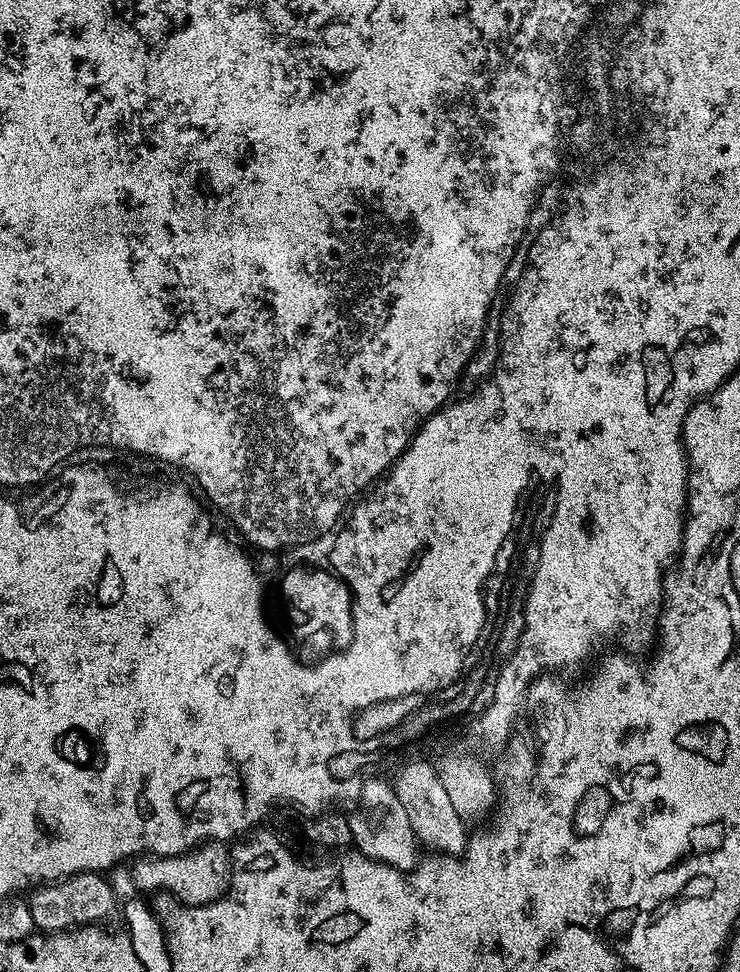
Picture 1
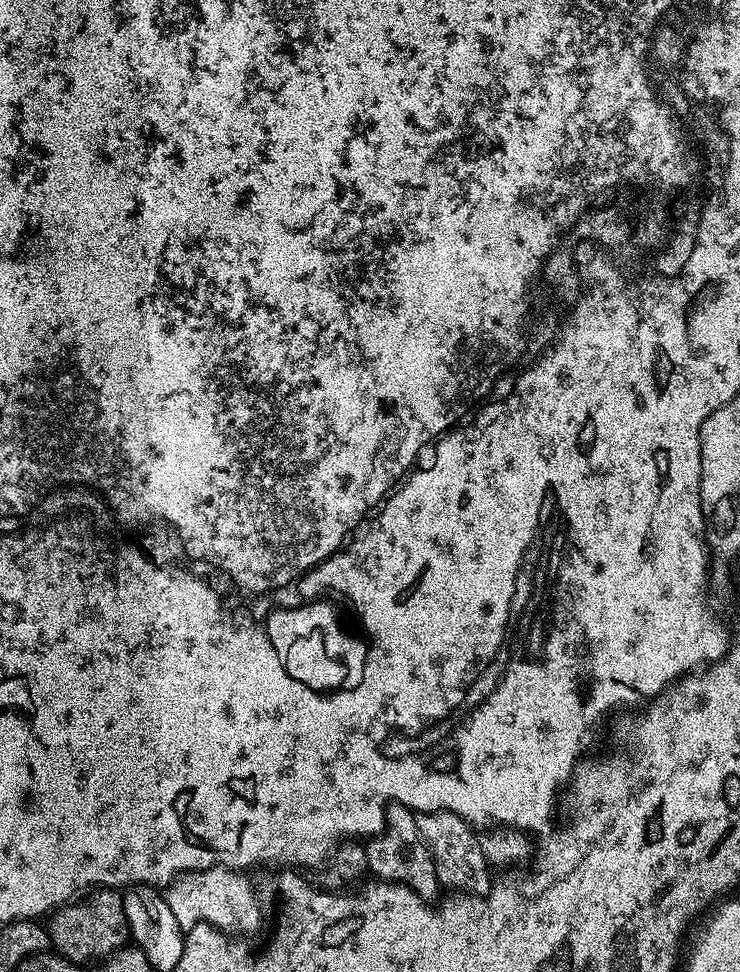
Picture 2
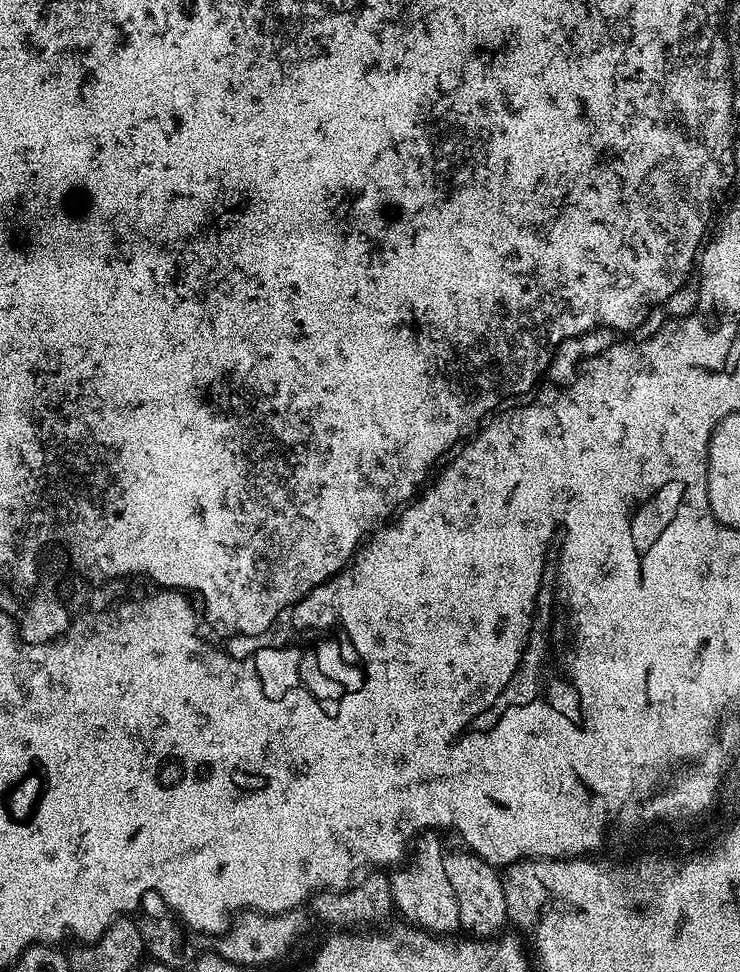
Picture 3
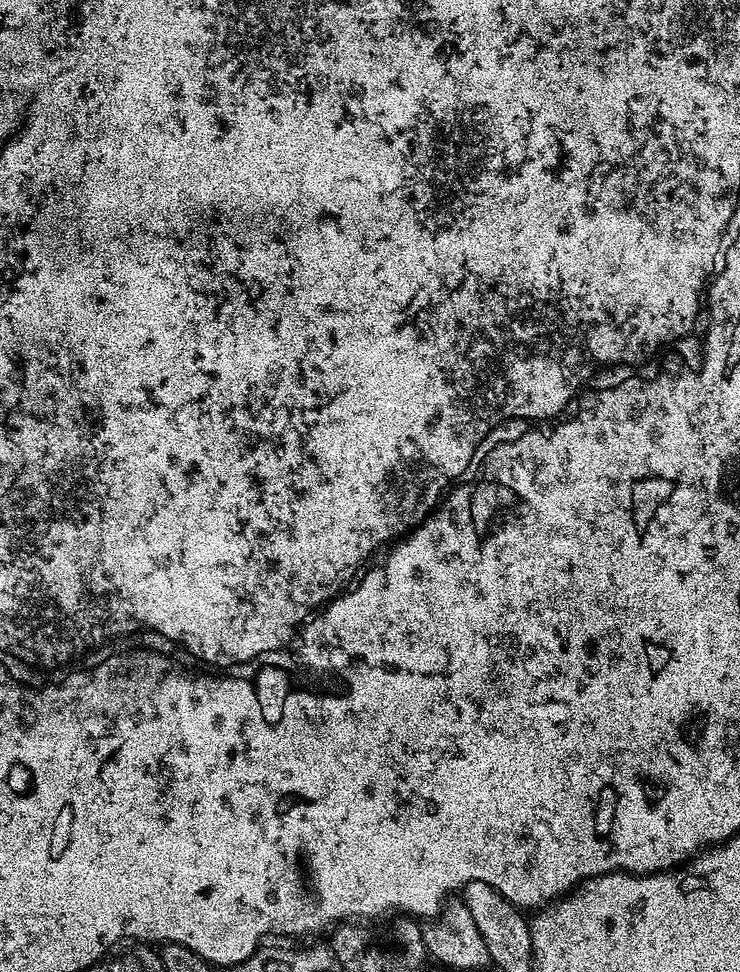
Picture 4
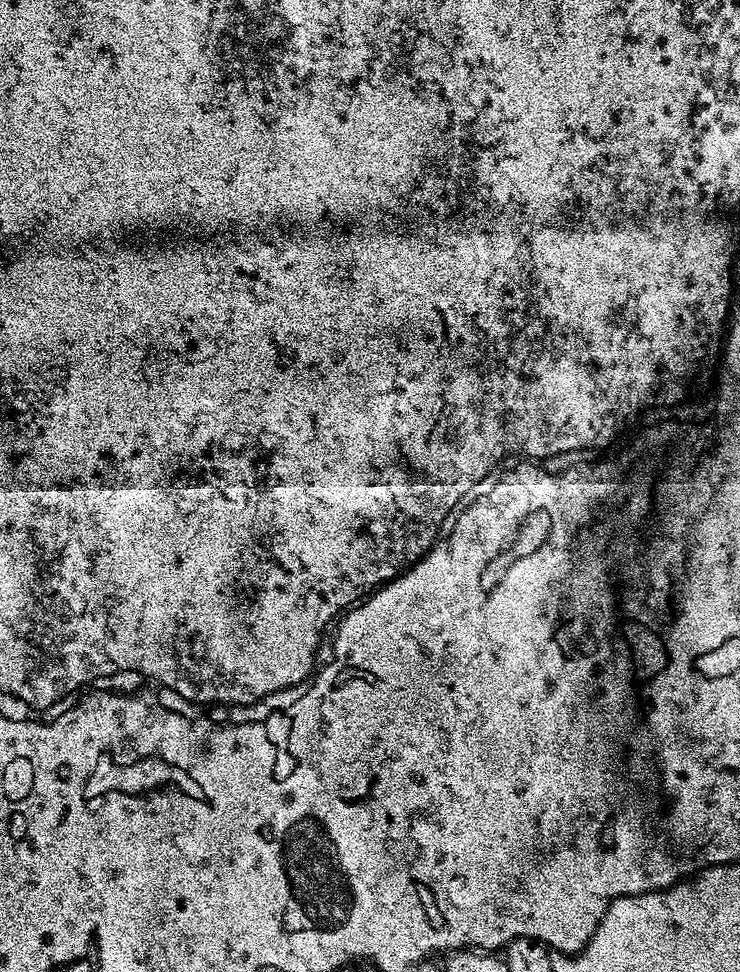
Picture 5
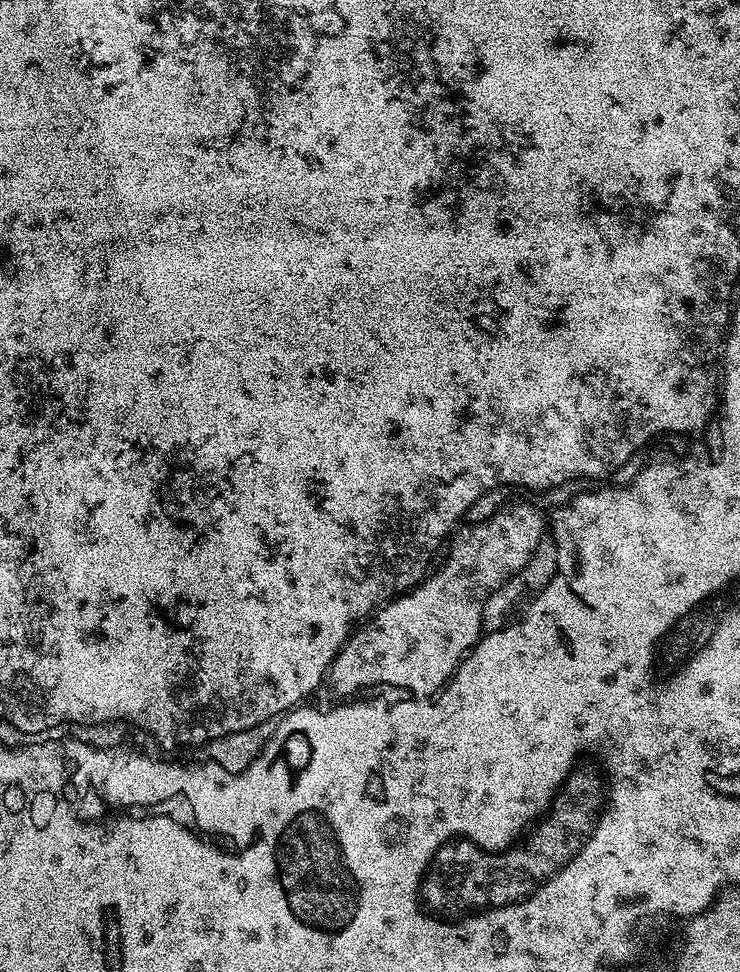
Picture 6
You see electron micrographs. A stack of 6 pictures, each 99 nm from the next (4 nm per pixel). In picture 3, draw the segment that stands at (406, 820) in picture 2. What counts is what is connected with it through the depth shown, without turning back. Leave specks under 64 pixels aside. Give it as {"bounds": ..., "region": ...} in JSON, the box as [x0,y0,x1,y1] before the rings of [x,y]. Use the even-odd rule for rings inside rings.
{"bounds":[391,834,461,934],"region":[[[424,834],[415,845],[416,857],[409,868],[400,866],[391,873],[392,903],[397,913],[401,912],[407,923],[423,928],[433,934],[452,934],[455,928],[461,927],[458,898],[454,898],[454,889],[450,886],[450,878],[446,878],[444,857],[446,848],[440,845],[436,834]]]}

